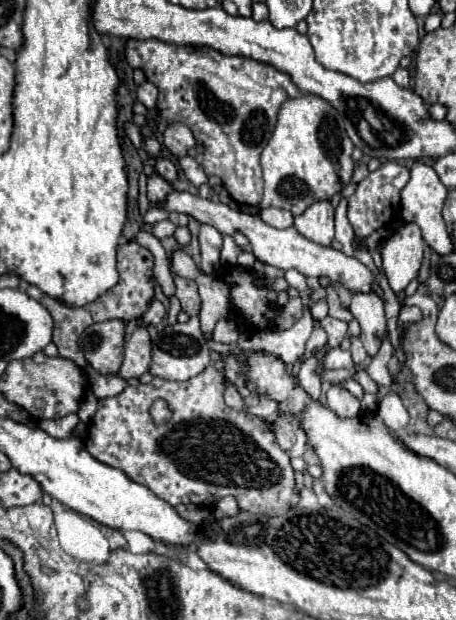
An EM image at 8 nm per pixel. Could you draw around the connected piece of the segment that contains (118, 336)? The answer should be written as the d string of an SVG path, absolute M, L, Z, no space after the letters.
M119 319L89 325L79 339L79 347L85 353L85 359L101 375L119 371L123 363L123 345L125 323Z

